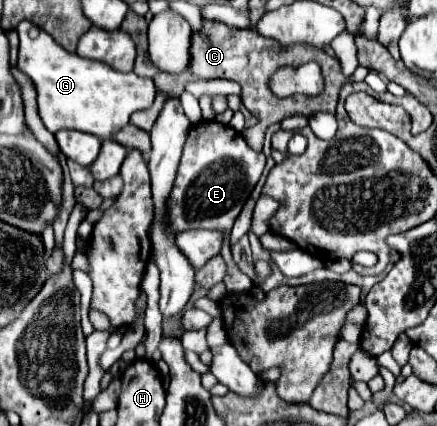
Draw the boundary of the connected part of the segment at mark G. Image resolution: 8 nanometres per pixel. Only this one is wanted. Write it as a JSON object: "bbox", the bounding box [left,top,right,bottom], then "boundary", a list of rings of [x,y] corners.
{"bbox":[16,21,152,139],"boundary":[[[22,21],[16,31],[20,35],[16,67],[34,83],[38,115],[50,133],[76,129],[92,133],[98,139],[110,139],[112,133],[120,131],[130,121],[134,111],[142,111],[152,105],[152,79],[138,77],[136,73],[118,73],[100,61],[68,53],[46,31],[30,21]]]}

